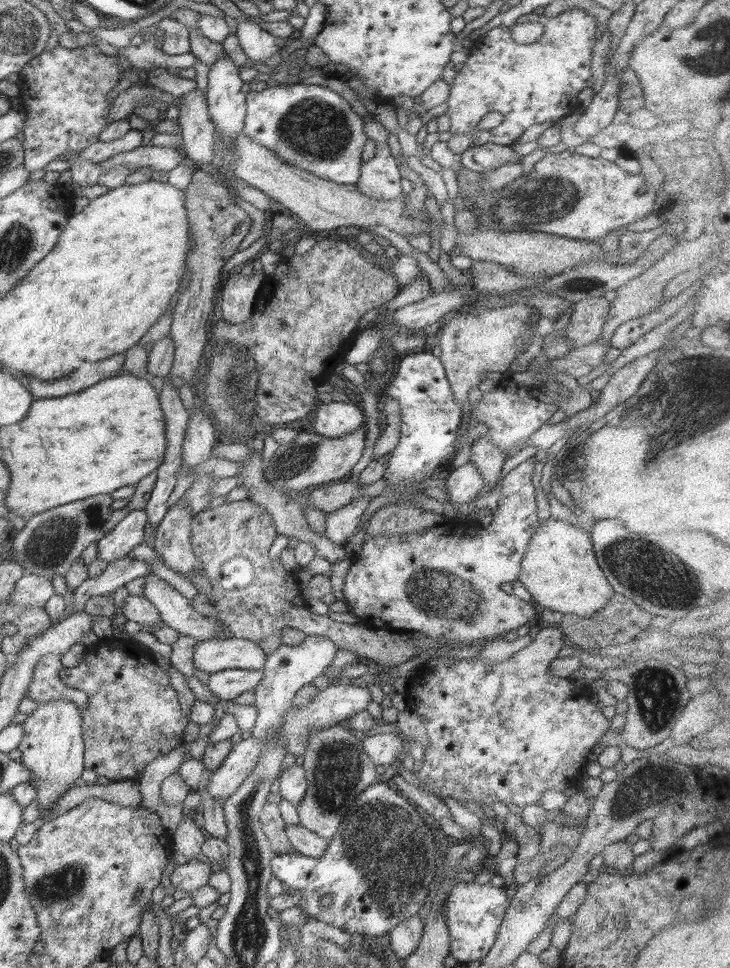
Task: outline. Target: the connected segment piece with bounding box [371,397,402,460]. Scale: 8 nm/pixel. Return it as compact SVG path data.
M387 397L386 400L382 402L385 425L374 445L373 456L371 457L372 460L377 460L384 455L387 455L396 448L396 445L398 445L402 422L400 409L398 401L392 397Z

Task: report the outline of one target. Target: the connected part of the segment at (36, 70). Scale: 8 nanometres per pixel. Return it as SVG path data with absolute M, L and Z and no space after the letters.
M61 45L44 50L29 60L21 70L23 82L19 85L19 98L23 100L22 111L25 113L22 134L24 134L24 162L28 172L44 168L52 160L58 160L67 152L80 152L96 144L100 133L109 125L106 119L110 104L106 96L120 80L120 62L116 57L104 54L97 45L86 45L74 49Z

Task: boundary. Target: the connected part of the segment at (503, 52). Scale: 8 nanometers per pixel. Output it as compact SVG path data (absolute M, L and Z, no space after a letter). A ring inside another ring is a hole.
M577 7L562 9L556 17L529 13L520 16L516 23L539 22L543 26L543 35L534 44L515 44L511 40L511 27L502 25L489 30L484 36L473 42L464 67L457 72L449 92L448 110L451 118L452 134L467 134L473 138L473 146L494 143L511 146L524 134L528 127L542 122L558 121L574 114L580 107L578 94L592 85L591 54L596 42L596 17ZM489 112L499 112L504 116L502 123L490 130L480 130L478 122Z

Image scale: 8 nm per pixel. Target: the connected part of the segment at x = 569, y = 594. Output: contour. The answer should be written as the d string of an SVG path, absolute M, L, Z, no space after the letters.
M549 518L532 534L521 562L518 580L524 585L527 595L543 609L556 610L564 615L589 617L604 608L615 594L600 566L596 564L588 532L580 530L584 526L588 525Z

